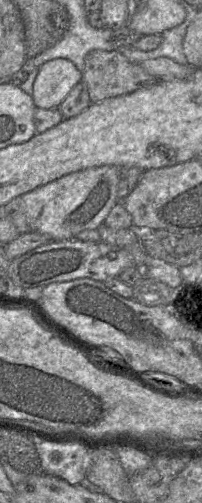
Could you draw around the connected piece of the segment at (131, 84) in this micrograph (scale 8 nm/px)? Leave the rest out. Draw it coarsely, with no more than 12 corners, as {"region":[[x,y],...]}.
{"region":[[93,50],[81,82],[91,102],[159,79],[119,50]]}

